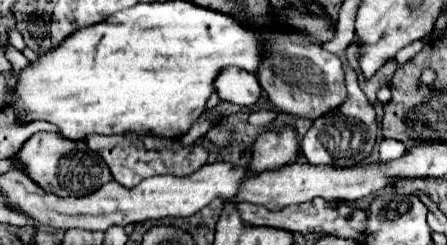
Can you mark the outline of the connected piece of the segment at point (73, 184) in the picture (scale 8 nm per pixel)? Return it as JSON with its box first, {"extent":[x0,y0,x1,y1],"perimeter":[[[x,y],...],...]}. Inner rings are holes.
{"extent":[19,133,113,197],"perimeter":[[[35,133],[29,141],[23,143],[19,159],[23,161],[23,165],[27,167],[27,175],[35,183],[43,185],[43,189],[59,197],[81,197],[85,193],[93,193],[95,189],[99,189],[99,185],[105,185],[113,179],[107,163],[101,157],[93,155],[93,151],[89,151],[83,141],[67,141],[65,137],[55,133]]]}

